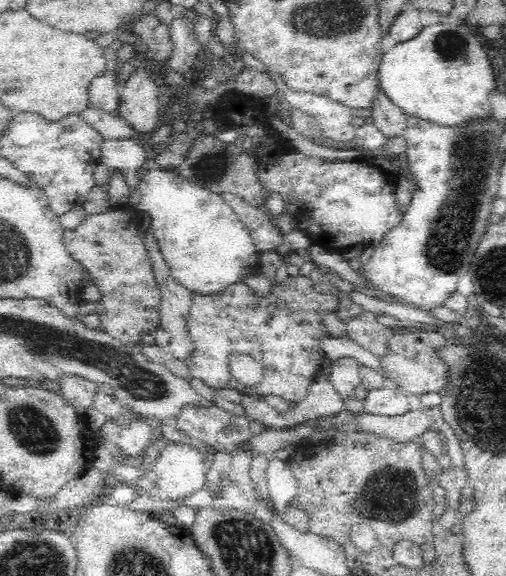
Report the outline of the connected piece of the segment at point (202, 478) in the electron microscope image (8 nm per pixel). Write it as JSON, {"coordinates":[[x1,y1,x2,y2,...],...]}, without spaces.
{"coordinates":[[170,442,157,457,157,485,169,499,181,499,197,493,207,484,204,454,191,444]]}

